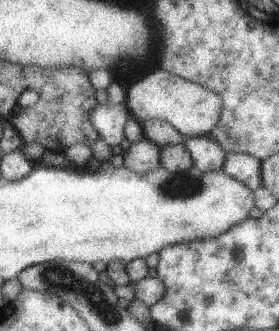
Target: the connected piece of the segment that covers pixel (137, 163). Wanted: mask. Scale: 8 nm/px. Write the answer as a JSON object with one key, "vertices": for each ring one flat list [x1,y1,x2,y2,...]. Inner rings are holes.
{"vertices":[[145,137,138,143,131,143,130,148,123,151,121,155,124,157,124,164,128,169,143,174,161,166,160,150,161,148,156,143]]}

